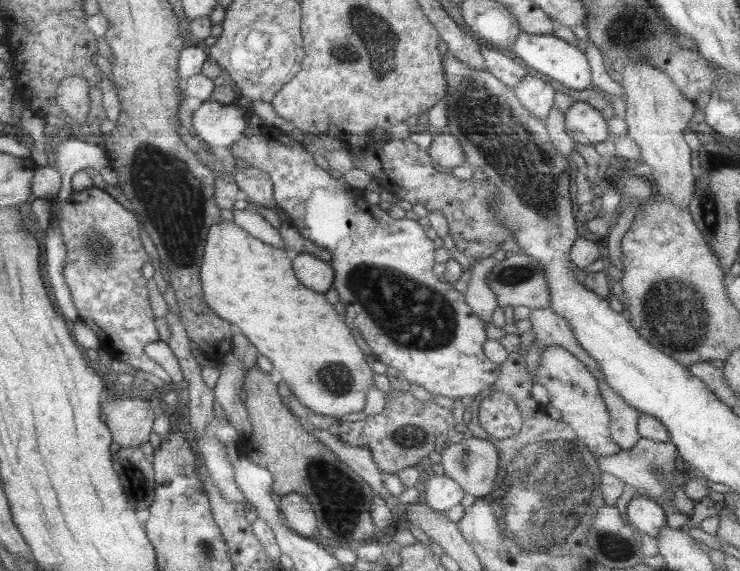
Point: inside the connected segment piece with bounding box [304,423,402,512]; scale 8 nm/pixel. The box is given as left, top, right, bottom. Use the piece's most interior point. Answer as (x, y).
(358, 459)

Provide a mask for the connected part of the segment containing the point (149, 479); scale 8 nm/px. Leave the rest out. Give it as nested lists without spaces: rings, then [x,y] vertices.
[[[120,447],[117,451],[111,454],[113,461],[112,465],[121,481],[124,495],[130,504],[130,507],[137,514],[138,521],[145,522],[150,515],[150,504],[154,499],[154,468],[147,461],[145,454],[135,447]]]

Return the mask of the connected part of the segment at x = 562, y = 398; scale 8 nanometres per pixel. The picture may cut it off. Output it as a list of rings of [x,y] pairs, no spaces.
[[[547,346],[541,350],[537,372],[534,373],[533,379],[546,388],[548,404],[559,410],[561,421],[573,430],[575,437],[591,453],[606,457],[621,452],[610,436],[610,416],[597,379],[589,373],[583,362],[579,362],[559,346]]]

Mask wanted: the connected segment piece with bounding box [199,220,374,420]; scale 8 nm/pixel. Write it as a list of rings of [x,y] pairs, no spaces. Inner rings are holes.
[[[220,220],[208,228],[199,274],[207,307],[245,335],[256,352],[271,362],[272,369],[280,373],[283,382],[305,408],[335,420],[339,420],[343,414],[362,410],[367,388],[374,384],[373,372],[341,316],[333,312],[332,305],[327,304],[321,294],[305,289],[299,283],[292,269],[292,259],[282,248],[253,238],[233,220]]]

